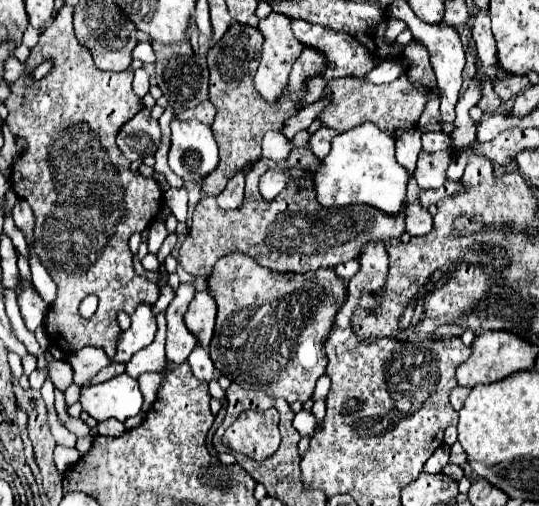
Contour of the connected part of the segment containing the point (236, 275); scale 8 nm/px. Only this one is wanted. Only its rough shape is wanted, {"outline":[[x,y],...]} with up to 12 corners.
{"outline":[[215,263],[209,345],[245,389],[305,403],[347,297],[333,269]]}

